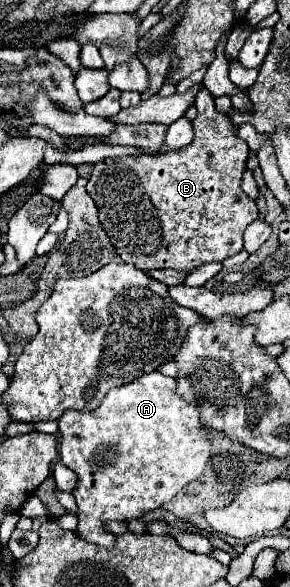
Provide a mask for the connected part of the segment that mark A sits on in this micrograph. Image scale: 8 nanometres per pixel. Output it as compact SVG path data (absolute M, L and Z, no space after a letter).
M160 371L146 373L128 385L112 389L94 411L66 411L66 415L58 419L58 427L60 459L78 475L76 487L72 491L78 505L78 527L74 533L88 543L106 549L114 549L116 545L116 535L106 531L110 521L130 521L138 519L142 513L160 509L164 503L172 501L182 487L202 477L204 467L212 455L212 445L208 439L210 429L202 425L198 405L182 399L176 393L176 379L166 377Z

